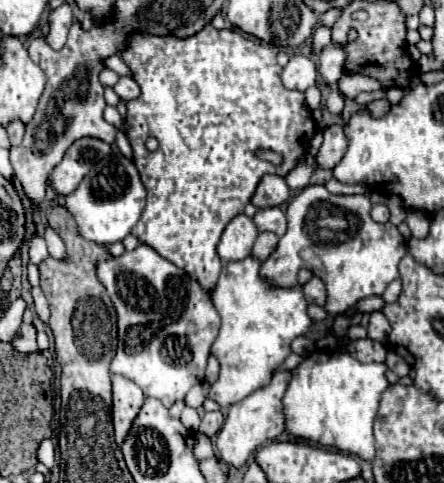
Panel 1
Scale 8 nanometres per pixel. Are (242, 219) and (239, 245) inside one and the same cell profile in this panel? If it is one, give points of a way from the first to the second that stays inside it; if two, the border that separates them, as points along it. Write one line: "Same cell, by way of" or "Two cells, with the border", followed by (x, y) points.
Same cell, by way of (238, 226)

